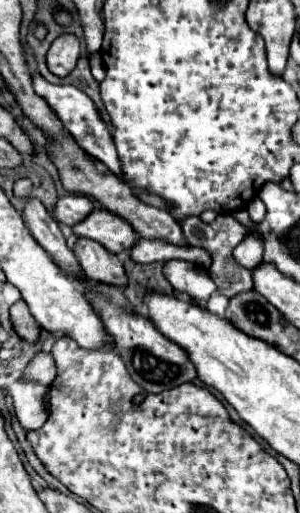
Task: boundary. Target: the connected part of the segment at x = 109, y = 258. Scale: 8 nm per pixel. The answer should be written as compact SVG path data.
M79 238L73 252L77 254L77 260L85 274L97 282L105 282L109 286L125 288L127 286L127 274L123 268L123 260L111 252L107 252L101 244Z

